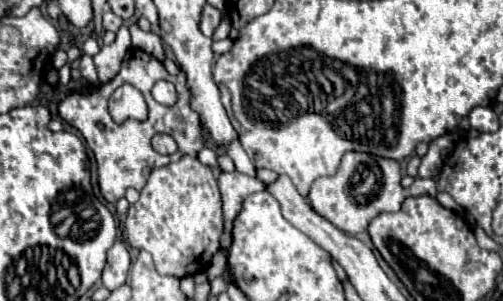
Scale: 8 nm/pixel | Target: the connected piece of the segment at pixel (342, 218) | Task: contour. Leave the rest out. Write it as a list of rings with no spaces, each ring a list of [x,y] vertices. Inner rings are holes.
[[[345,154],[341,160],[341,166],[335,176],[329,178],[317,178],[307,194],[307,200],[311,208],[329,220],[335,228],[355,236],[363,230],[367,230],[369,222],[379,216],[381,212],[397,212],[401,208],[401,202],[407,196],[437,195],[437,186],[433,179],[416,178],[415,186],[403,188],[401,186],[401,174],[399,164],[387,158],[377,158],[371,154]]]

